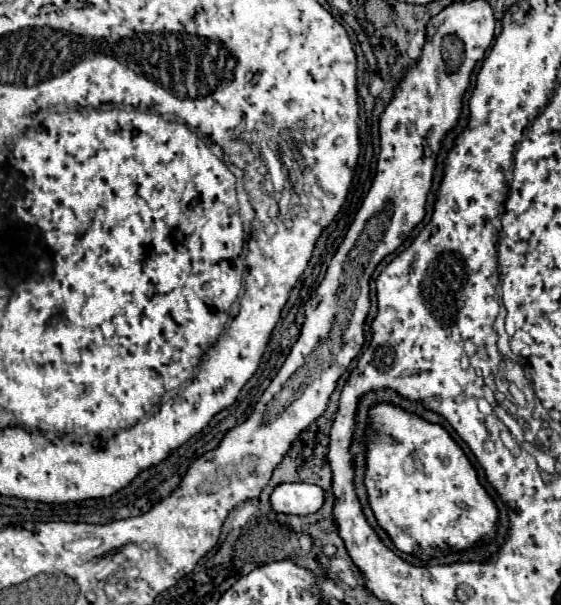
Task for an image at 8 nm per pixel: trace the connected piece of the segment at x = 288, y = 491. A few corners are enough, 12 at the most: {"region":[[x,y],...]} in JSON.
{"region":[[279,484],[271,506],[283,514],[313,514],[325,502],[315,484]]}

